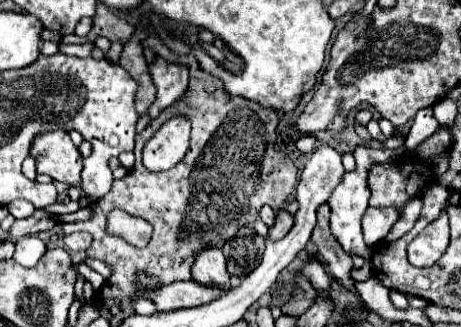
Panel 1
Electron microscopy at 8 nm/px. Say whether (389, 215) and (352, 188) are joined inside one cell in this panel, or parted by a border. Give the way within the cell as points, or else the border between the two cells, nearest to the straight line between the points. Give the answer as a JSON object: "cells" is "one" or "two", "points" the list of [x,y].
{"cells":"two","points":[[369,205],[368,208],[366,208],[366,212],[363,213],[361,225],[366,244],[368,246],[373,247]]}

